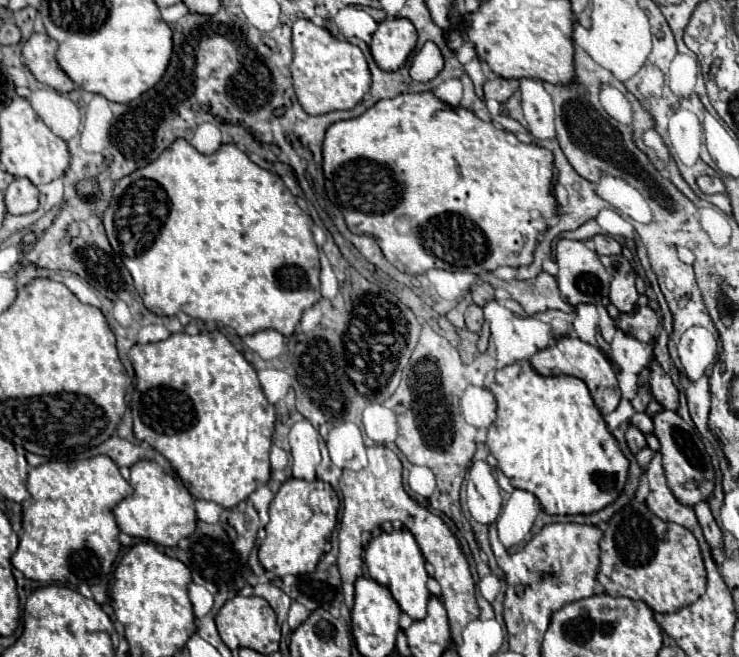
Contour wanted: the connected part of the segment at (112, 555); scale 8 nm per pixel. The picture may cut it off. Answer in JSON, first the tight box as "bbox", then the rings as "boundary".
{"bbox":[11,455,133,587],"boundary":[[[105,455],[79,461],[47,461],[29,471],[27,491],[31,493],[31,505],[23,513],[22,534],[19,535],[17,551],[11,557],[13,567],[17,567],[27,579],[41,583],[61,583],[73,587],[79,583],[101,583],[109,575],[121,549],[117,539],[119,527],[111,511],[121,499],[133,493],[131,485],[121,477],[119,467]]]}

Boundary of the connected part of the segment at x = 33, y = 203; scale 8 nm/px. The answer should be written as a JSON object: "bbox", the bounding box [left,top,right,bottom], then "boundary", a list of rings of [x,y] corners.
{"bbox":[5,179,39,215],"boundary":[[[15,179],[5,191],[5,205],[11,215],[33,213],[39,205],[39,191],[29,179]]]}

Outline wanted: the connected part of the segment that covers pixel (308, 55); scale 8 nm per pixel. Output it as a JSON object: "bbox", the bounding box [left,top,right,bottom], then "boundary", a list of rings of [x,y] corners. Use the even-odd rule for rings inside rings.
{"bbox":[291,19,371,115],"boundary":[[[299,19],[293,25],[291,75],[297,99],[309,115],[353,109],[371,85],[371,73],[361,49],[349,41],[339,41],[325,27],[317,27],[307,19]]]}

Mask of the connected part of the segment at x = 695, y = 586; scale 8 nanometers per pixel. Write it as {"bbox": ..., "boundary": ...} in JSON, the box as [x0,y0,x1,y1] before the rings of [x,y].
{"bbox":[597,499,705,613],"boundary":[[[637,499],[629,501],[609,519],[609,529],[599,541],[601,567],[597,581],[613,597],[645,601],[657,613],[675,613],[705,593],[705,567],[699,543],[685,527],[661,521]]]}

